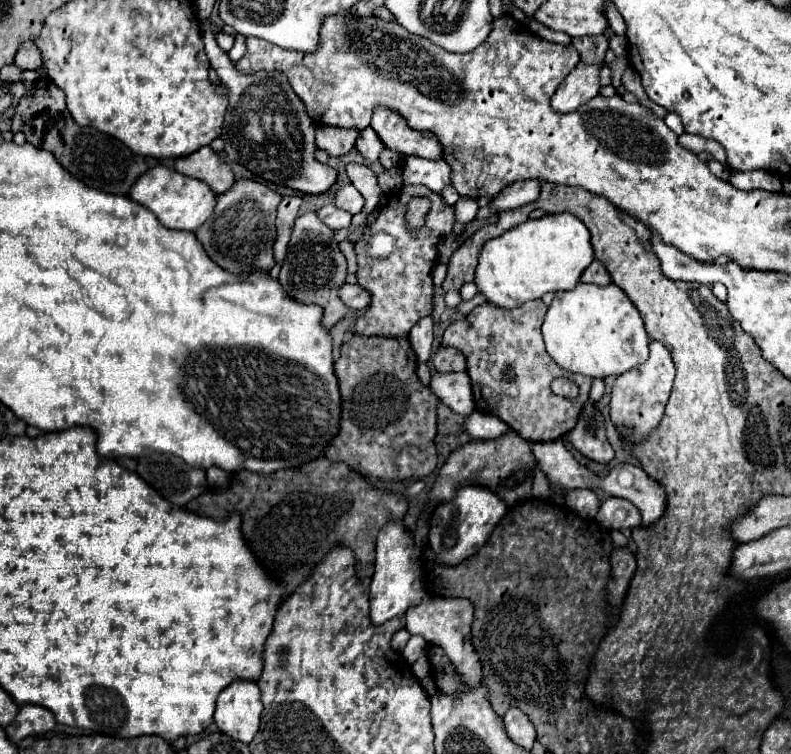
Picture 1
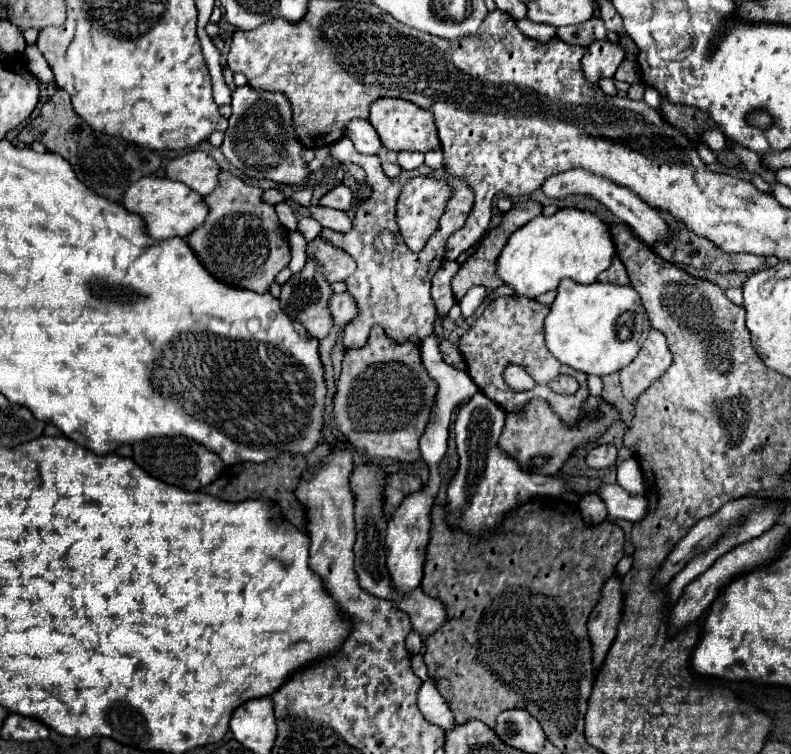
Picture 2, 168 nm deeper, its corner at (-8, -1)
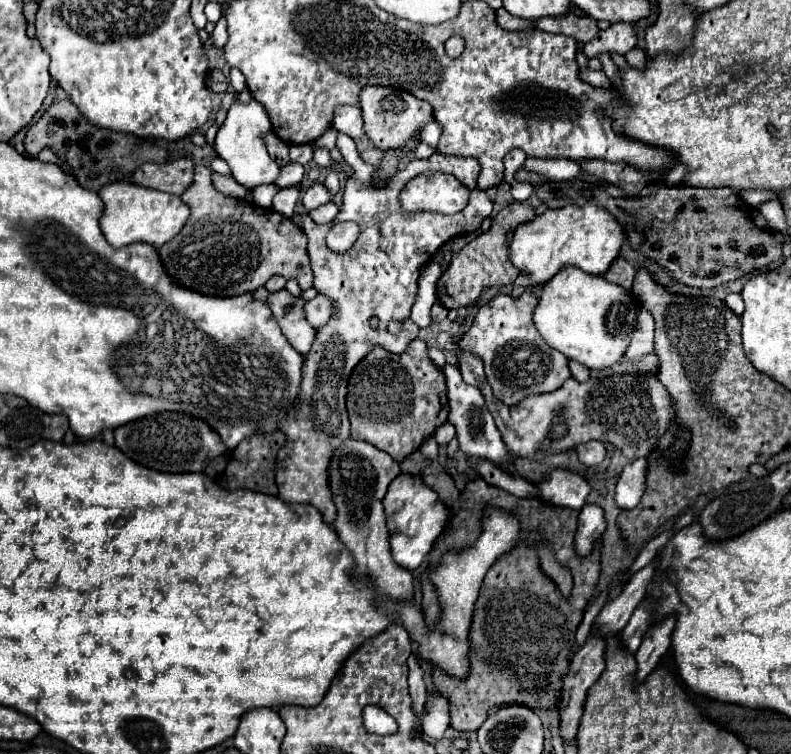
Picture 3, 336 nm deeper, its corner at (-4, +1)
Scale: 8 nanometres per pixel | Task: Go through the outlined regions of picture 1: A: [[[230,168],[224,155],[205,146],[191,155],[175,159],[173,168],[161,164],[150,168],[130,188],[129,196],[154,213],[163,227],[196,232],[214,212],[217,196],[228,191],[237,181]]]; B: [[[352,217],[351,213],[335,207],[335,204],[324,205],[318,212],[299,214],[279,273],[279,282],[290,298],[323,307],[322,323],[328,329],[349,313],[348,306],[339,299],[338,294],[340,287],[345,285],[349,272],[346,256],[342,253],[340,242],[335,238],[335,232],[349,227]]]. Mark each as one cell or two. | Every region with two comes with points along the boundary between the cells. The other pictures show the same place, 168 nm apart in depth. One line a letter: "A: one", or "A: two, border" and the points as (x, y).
A: two, border (172, 168), (202, 180), (217, 195)
B: two, border (316, 212), (315, 214), (335, 231)

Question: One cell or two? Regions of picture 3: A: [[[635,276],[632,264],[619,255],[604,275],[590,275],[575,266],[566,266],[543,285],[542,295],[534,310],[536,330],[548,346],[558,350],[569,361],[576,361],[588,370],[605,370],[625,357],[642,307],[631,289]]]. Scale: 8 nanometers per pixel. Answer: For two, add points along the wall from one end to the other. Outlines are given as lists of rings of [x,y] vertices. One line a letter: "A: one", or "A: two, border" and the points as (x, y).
A: two, border (602, 277), (621, 285), (630, 292)

